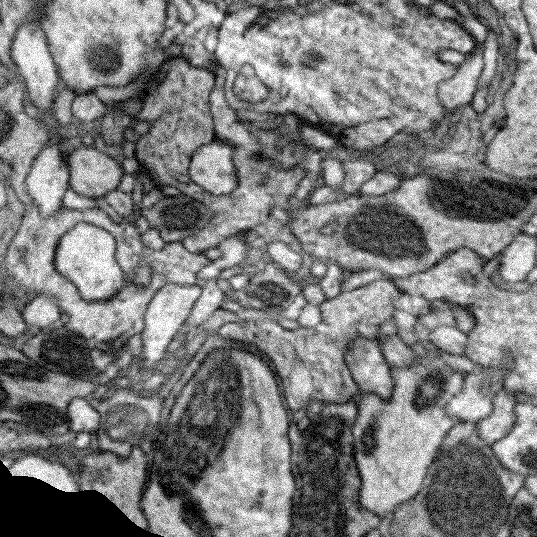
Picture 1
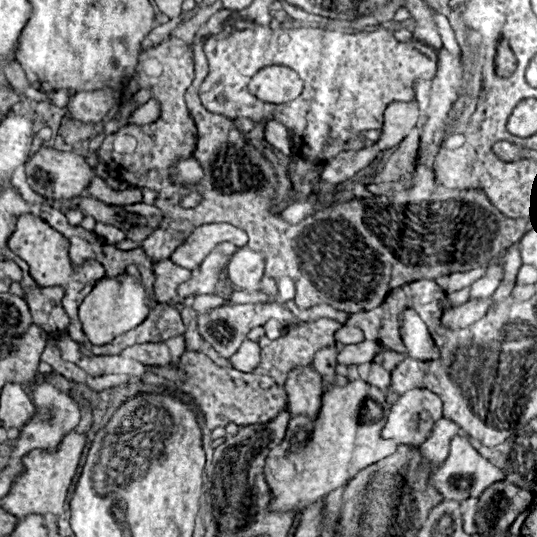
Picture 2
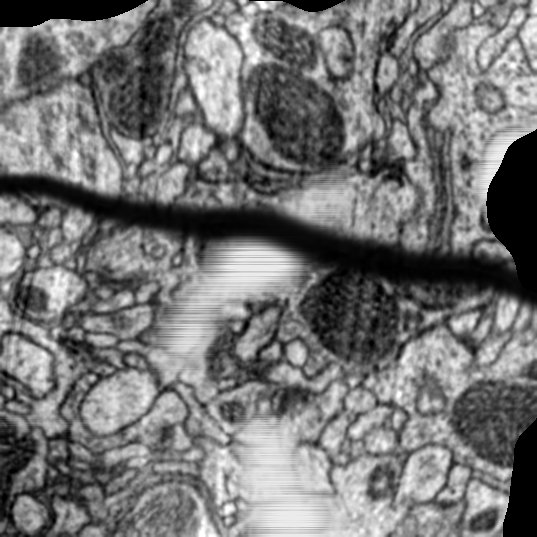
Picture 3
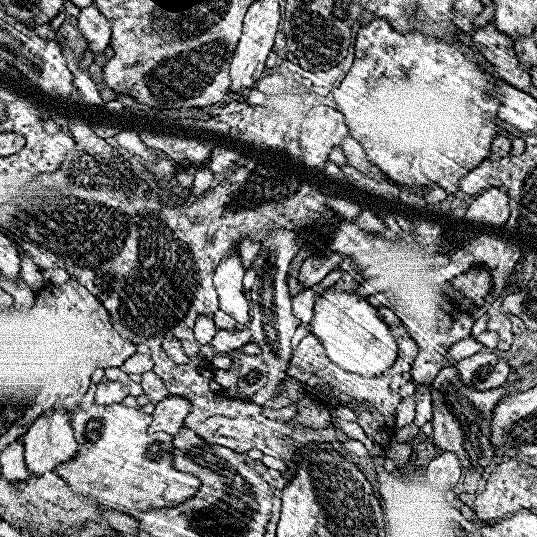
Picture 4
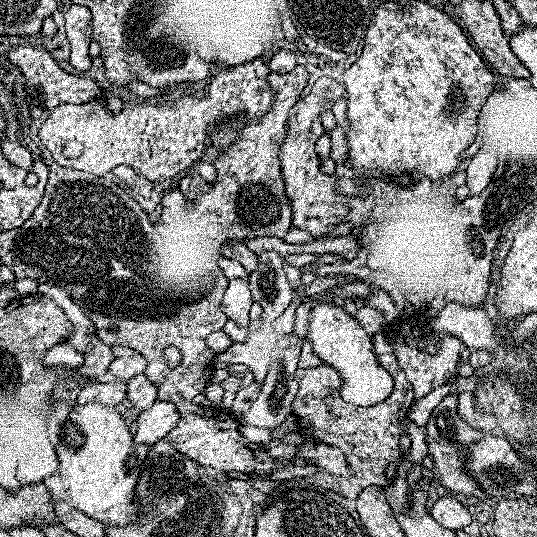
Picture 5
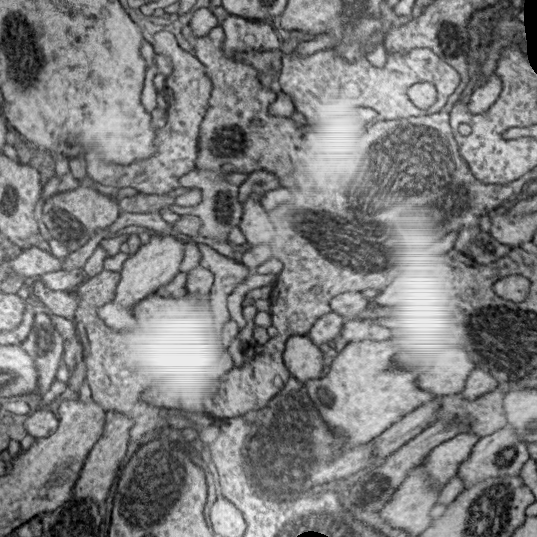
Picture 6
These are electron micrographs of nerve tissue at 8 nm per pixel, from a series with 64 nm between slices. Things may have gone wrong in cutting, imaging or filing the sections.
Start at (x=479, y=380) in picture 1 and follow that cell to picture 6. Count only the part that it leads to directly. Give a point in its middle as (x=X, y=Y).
(x=443, y=380)

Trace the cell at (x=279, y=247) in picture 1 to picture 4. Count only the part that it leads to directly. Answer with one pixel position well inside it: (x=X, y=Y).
(x=230, y=278)

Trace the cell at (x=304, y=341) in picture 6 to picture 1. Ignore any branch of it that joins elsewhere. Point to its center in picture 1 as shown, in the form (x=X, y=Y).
(x=366, y=367)

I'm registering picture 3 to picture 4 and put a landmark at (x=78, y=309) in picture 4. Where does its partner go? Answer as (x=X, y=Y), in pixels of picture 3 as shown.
(x=436, y=354)

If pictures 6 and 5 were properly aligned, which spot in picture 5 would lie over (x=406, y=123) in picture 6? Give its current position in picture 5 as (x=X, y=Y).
(x=89, y=178)

